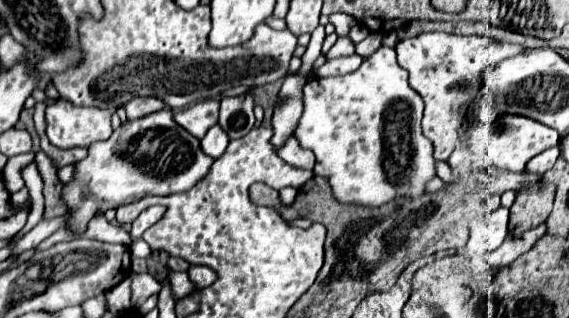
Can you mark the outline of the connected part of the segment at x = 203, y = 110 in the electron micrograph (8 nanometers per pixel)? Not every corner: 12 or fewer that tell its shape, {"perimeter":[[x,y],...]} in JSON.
{"perimeter":[[204,99],[174,113],[174,121],[202,139],[218,123],[218,101]]}

